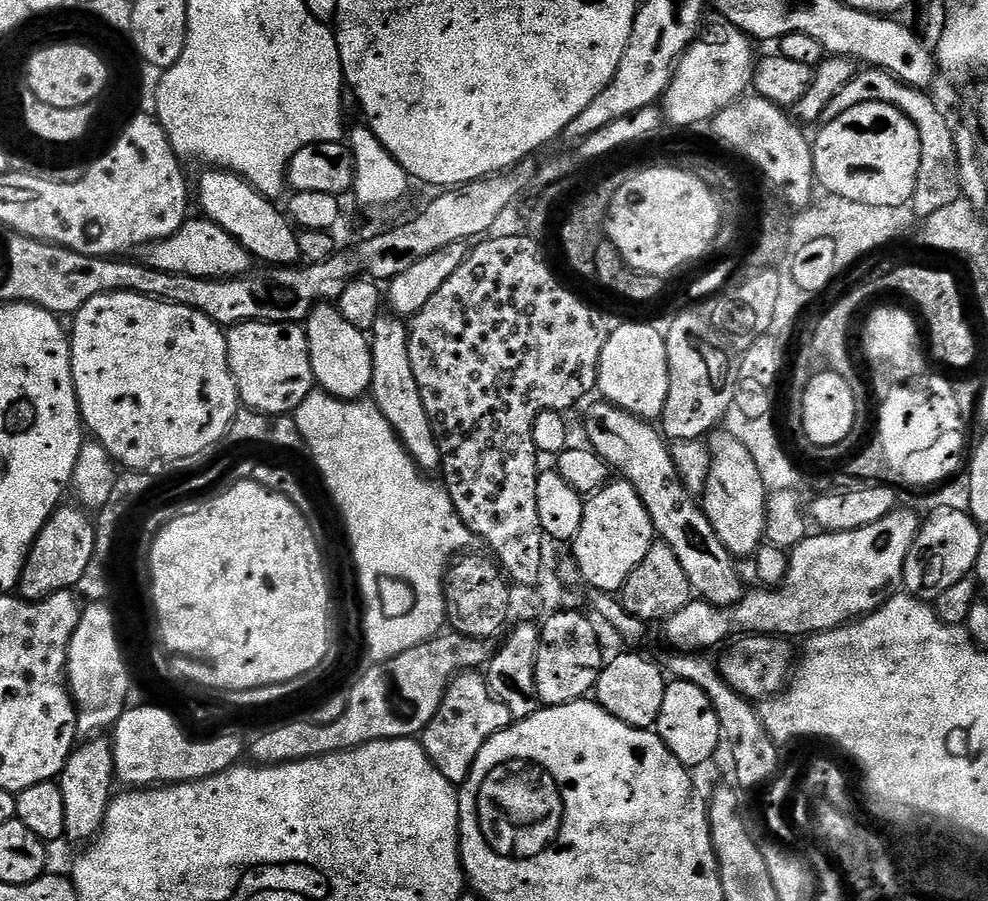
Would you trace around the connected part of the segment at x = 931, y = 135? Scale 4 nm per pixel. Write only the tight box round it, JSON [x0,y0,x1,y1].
[821,68,961,218]

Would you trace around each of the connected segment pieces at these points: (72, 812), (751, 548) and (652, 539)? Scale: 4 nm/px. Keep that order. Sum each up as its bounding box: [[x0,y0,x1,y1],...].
[[58,738,116,842],[702,431,769,557],[570,478,657,594]]

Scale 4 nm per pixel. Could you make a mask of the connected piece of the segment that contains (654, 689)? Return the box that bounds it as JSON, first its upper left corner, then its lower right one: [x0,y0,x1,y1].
[594,650,666,729]

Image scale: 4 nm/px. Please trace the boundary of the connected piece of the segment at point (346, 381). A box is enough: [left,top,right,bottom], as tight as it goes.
[303,303,372,400]

